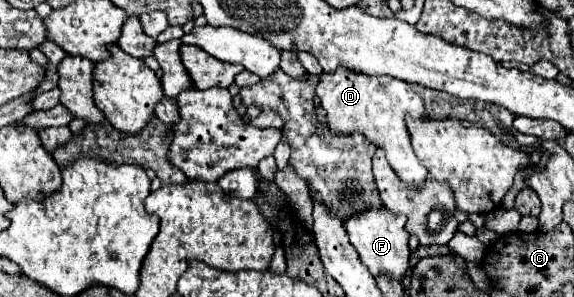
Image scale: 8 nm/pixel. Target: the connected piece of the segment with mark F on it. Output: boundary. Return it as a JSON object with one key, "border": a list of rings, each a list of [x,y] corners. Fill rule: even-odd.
{"border":[[[371,209],[363,215],[355,215],[345,221],[345,231],[349,235],[351,245],[357,249],[361,263],[369,269],[373,277],[387,275],[395,281],[403,281],[409,273],[409,233],[405,231],[405,217],[403,215],[391,215],[387,209]]]}

